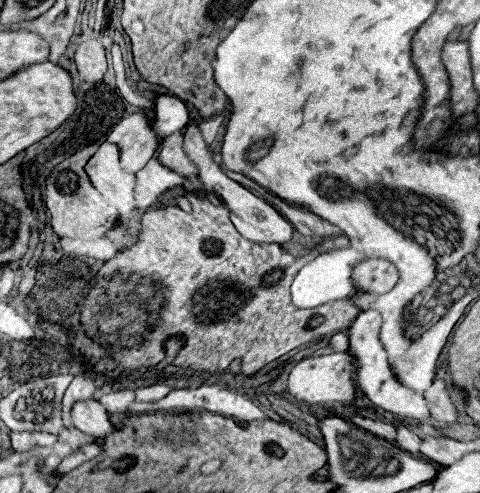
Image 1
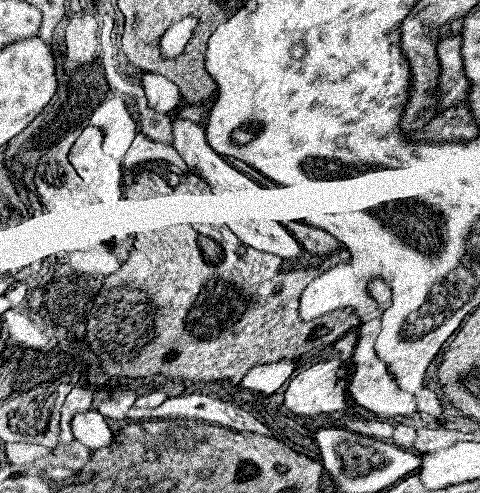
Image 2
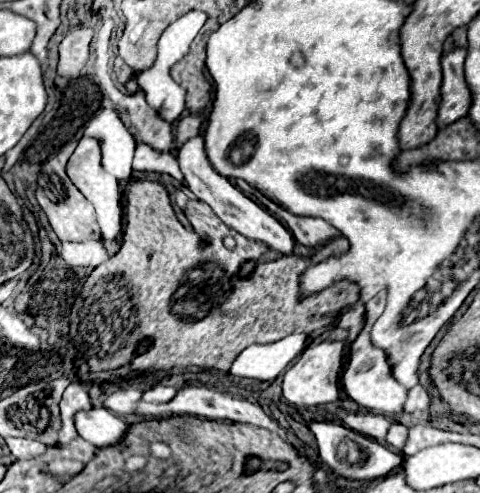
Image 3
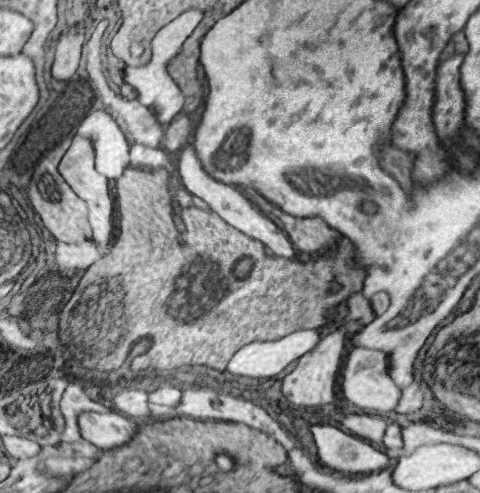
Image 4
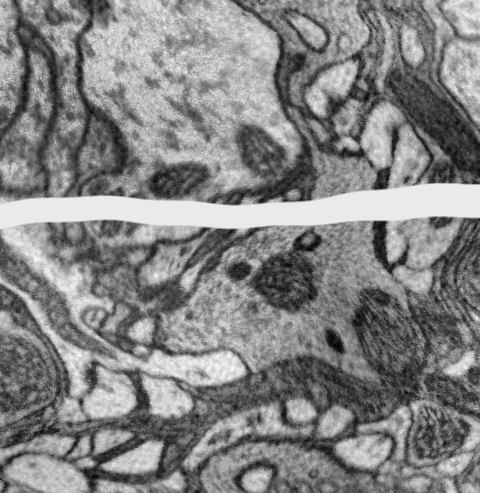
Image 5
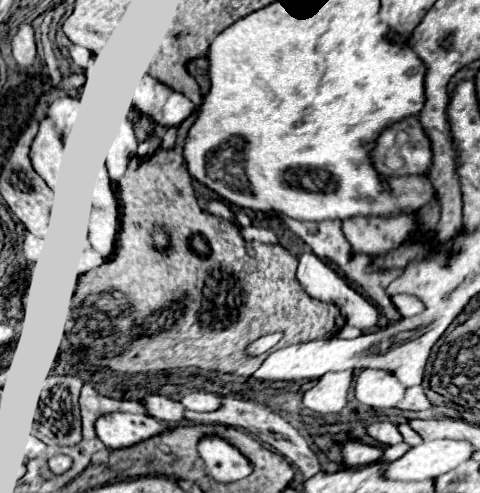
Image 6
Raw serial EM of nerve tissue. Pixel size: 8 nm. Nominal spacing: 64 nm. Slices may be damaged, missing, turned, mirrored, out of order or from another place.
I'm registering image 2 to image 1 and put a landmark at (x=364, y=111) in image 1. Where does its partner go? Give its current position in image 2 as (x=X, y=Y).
(x=363, y=97)

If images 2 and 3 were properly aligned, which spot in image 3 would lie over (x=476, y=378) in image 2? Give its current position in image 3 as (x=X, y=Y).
(x=476, y=369)

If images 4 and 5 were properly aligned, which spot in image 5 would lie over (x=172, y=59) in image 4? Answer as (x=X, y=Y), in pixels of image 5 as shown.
(x=305, y=55)

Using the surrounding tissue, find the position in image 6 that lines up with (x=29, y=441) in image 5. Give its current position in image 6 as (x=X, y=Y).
(x=461, y=425)

